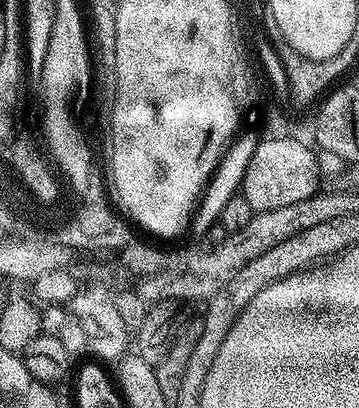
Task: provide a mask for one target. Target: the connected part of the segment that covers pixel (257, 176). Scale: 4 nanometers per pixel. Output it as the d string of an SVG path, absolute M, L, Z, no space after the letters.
M296 137L292 142L284 142L282 139L277 141L269 141L260 138L256 145L256 151L252 155L252 159L245 169L244 179L241 186L241 194L245 197L245 201L249 201L249 205L256 211L272 211L273 209L282 209L285 205L293 205L296 201L305 201L305 197L314 195L320 190L319 171L321 175L321 164L317 158L316 152L303 144L302 138Z

